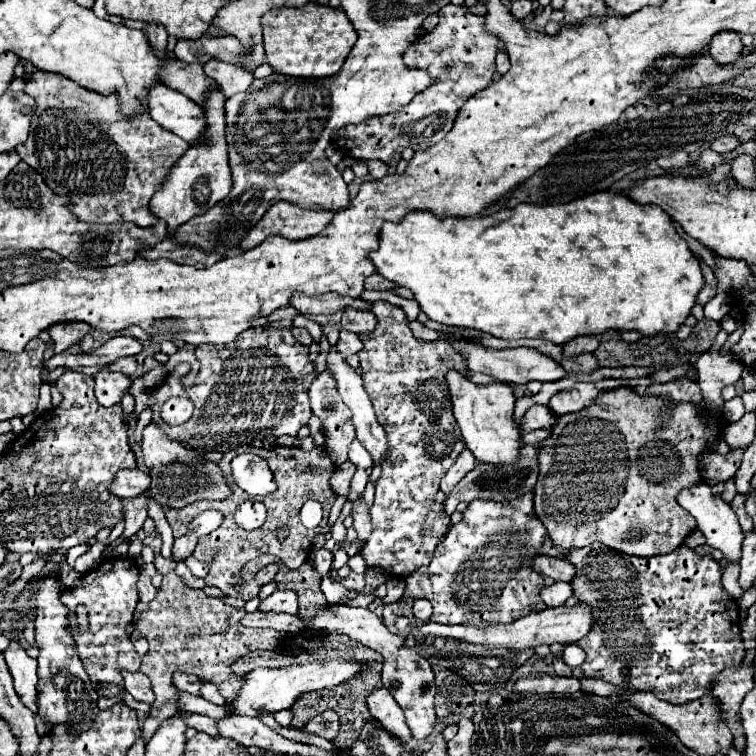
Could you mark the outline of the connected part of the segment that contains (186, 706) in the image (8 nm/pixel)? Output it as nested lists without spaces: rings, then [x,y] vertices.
[[[179,694],[179,710],[189,710],[189,712],[197,712],[197,714],[205,714],[211,718],[221,718],[225,714],[231,712],[231,704],[223,704],[223,706],[215,706],[211,702],[207,702],[201,696],[195,694]]]

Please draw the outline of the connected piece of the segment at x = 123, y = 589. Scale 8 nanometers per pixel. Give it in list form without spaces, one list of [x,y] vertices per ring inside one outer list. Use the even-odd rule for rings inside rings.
[[[107,558],[101,562],[99,568],[87,572],[77,588],[65,590],[61,594],[61,602],[69,610],[69,622],[73,624],[73,638],[75,646],[79,652],[79,658],[83,660],[83,666],[95,684],[117,684],[121,686],[123,670],[139,670],[139,654],[135,652],[125,626],[133,618],[133,610],[137,604],[137,566],[133,558]],[[77,604],[87,606],[89,610],[89,632],[87,634],[77,634],[75,618],[73,612]]]

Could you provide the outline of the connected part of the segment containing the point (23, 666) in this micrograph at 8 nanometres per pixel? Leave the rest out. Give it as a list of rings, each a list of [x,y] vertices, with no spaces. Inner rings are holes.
[[[13,634],[13,638],[9,640],[9,646],[3,652],[3,656],[5,656],[9,672],[15,680],[15,690],[17,690],[19,698],[37,716],[37,682],[39,682],[37,660],[27,656],[25,648],[17,640],[17,634]]]

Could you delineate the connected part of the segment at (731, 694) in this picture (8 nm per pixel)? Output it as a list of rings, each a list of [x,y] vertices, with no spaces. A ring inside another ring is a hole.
[[[727,668],[713,682],[713,696],[723,704],[725,720],[735,736],[735,748],[743,748],[743,730],[739,726],[739,704],[743,696],[753,688],[753,668]]]

